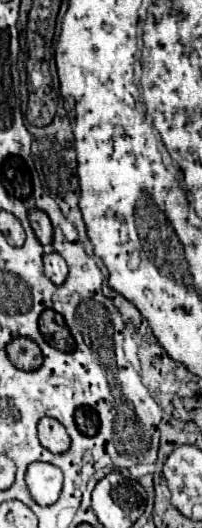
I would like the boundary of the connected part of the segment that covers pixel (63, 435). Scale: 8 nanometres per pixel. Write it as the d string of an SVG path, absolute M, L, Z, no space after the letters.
M43 417L37 425L37 431L39 431L41 445L45 449L49 449L51 453L63 453L71 445L71 439L69 439L65 427L53 417Z

